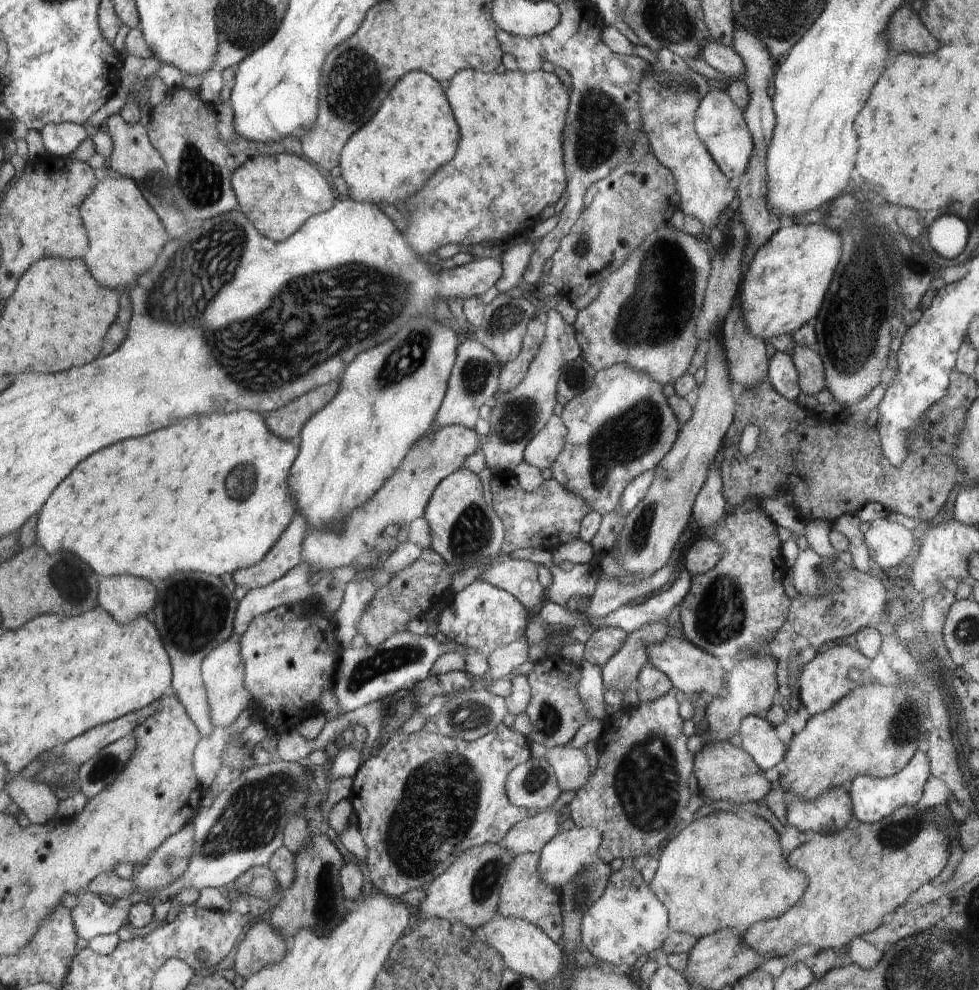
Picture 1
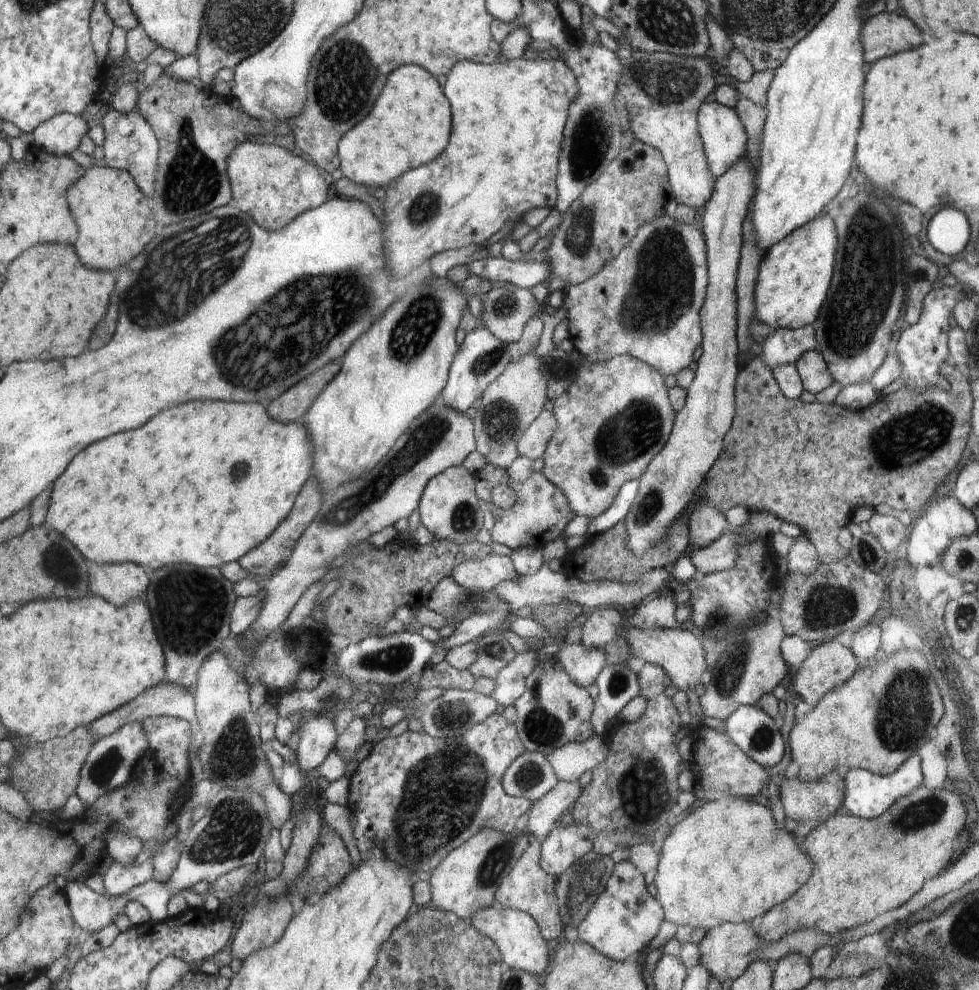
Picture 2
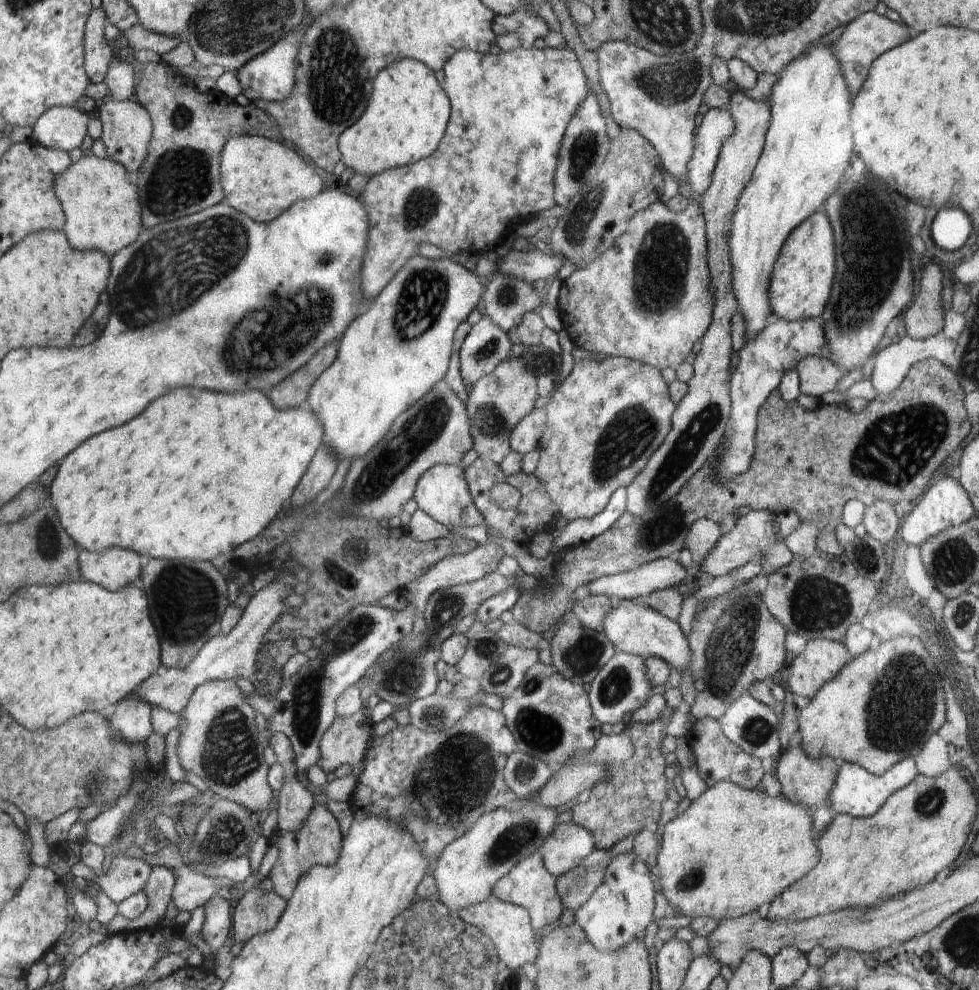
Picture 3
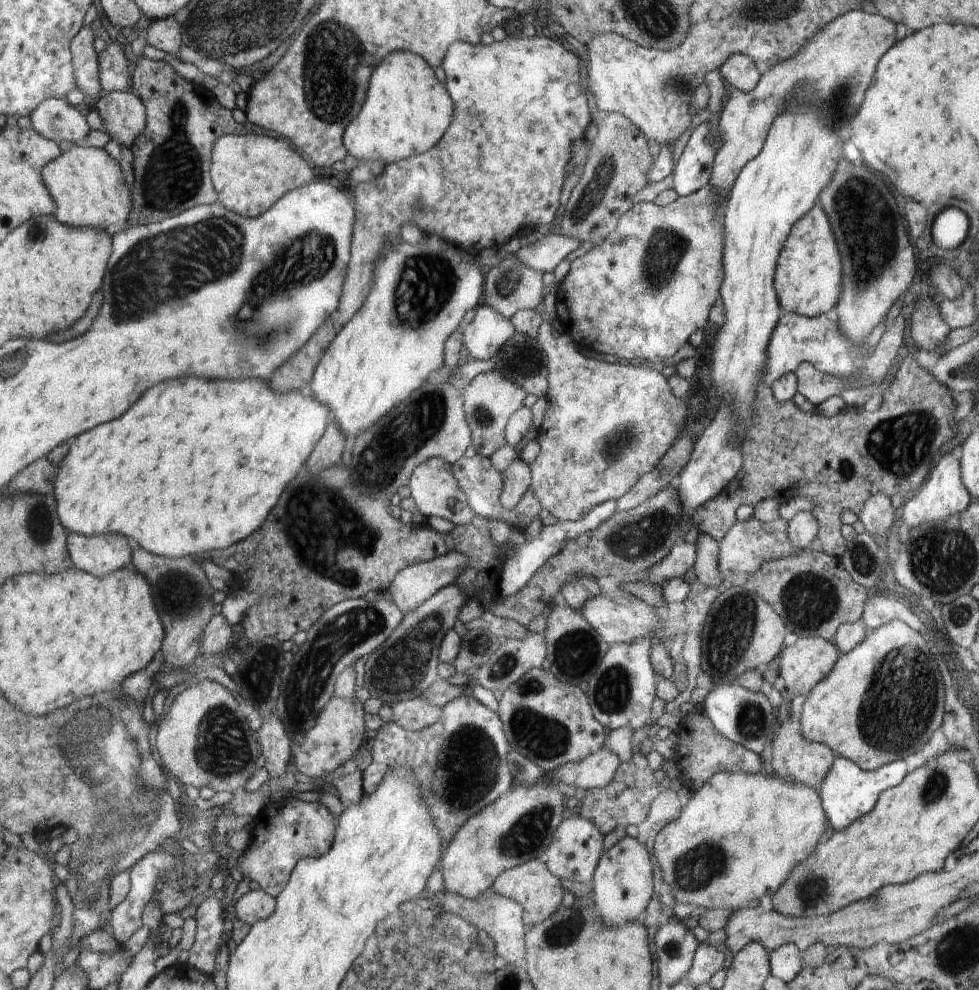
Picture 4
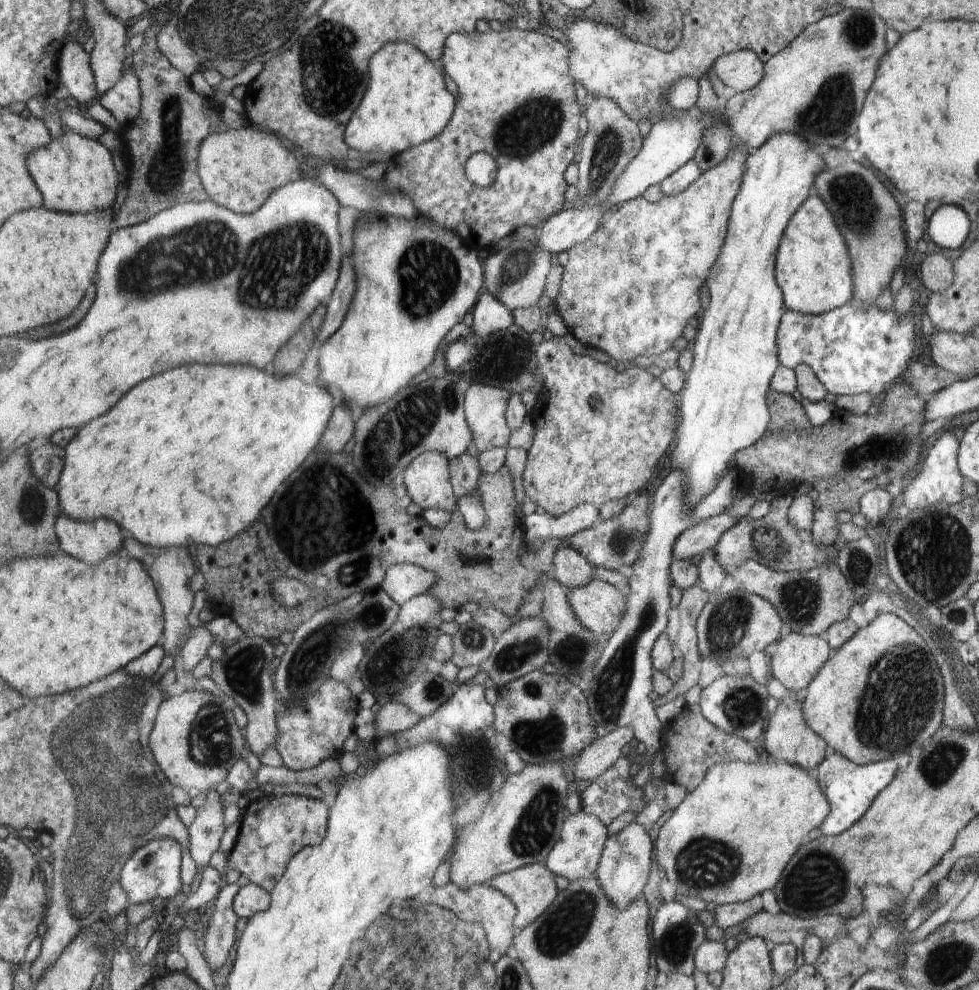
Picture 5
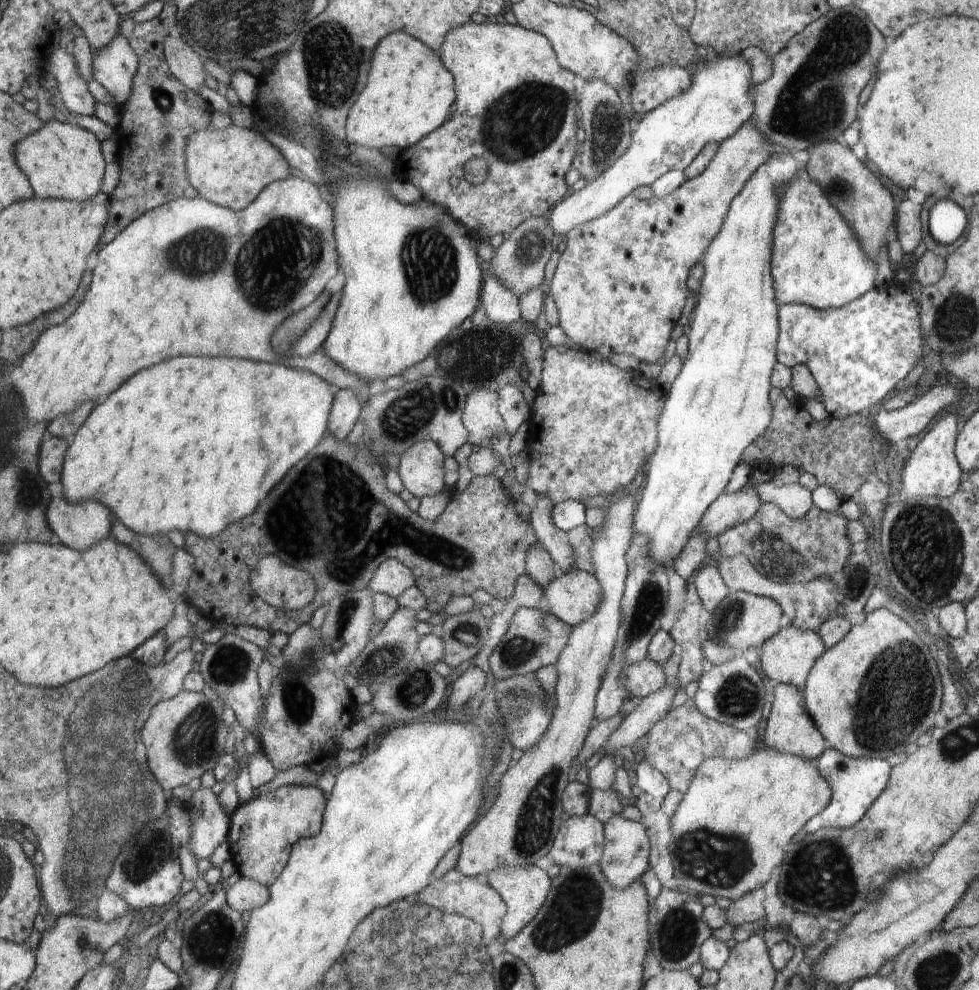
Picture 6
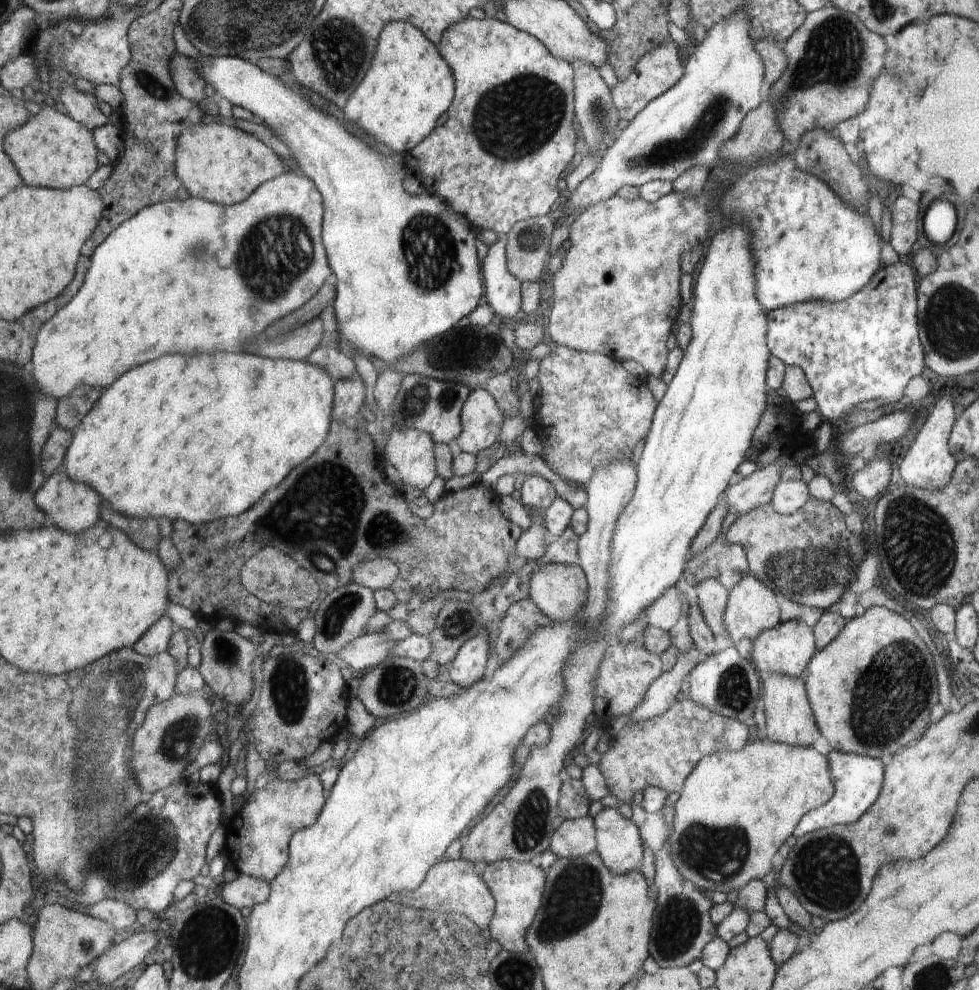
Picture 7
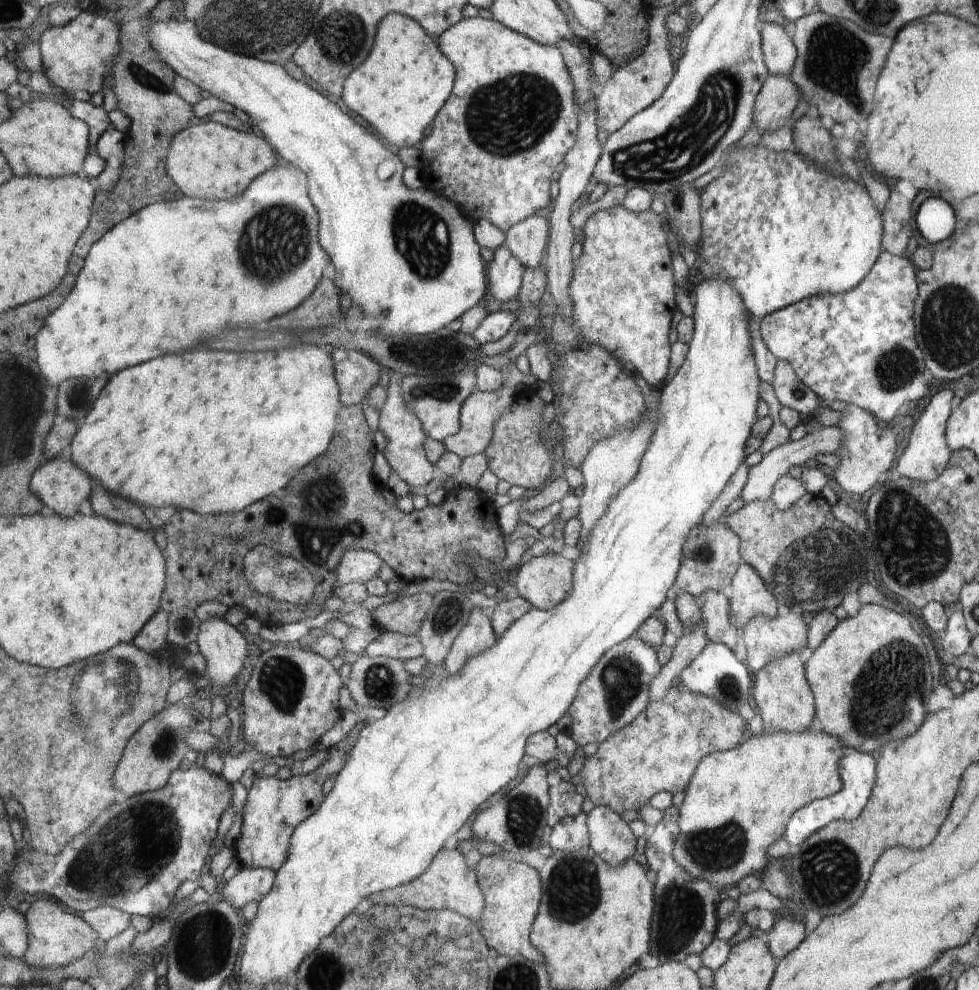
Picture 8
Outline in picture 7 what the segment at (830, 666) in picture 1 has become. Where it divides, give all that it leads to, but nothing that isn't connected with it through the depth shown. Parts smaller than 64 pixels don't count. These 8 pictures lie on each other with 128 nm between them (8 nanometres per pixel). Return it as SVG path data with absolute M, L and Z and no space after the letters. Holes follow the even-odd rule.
M802 619L788 620L773 629L765 630L756 640L751 641L751 646L751 660L758 666L760 673L785 674L794 678L803 676L802 670L812 660L812 654L818 647L816 636L812 636L812 629Z

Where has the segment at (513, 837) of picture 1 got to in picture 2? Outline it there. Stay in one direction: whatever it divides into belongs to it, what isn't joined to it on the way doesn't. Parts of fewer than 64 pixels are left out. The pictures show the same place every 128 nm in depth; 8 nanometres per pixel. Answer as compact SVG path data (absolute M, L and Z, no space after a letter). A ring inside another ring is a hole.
M559 780L544 798L534 802L534 808L528 816L528 824L521 833L527 837L535 836L542 842L553 827L559 824L563 812L576 802L579 794L577 782Z

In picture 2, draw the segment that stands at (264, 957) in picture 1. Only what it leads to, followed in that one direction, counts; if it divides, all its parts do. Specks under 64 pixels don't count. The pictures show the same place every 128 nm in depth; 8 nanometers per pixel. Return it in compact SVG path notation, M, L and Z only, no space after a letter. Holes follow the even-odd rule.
M287 896L274 898L272 902L264 897L259 904L245 912L233 941L234 957L246 962L246 958L256 950L276 944L292 921L292 905Z

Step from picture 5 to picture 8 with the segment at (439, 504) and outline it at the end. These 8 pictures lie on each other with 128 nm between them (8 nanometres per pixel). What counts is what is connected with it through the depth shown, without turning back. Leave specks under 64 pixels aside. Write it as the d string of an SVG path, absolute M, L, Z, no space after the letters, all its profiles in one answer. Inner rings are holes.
M391 371L385 372L386 384L386 402L380 408L378 430L386 437L387 444L383 450L383 454L390 464L390 470L398 473L398 476L411 486L411 488L418 488L428 484L433 478L436 477L437 469L429 458L425 450L425 440L427 435L424 428L421 426L421 419L417 417L405 405L404 395L402 390L404 387L400 382L394 378Z

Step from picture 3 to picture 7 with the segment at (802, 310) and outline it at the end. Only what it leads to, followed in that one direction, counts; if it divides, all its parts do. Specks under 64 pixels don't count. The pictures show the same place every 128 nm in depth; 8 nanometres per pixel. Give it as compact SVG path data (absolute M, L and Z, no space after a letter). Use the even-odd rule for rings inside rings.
M782 152L774 158L767 159L766 161L757 163L757 165L752 168L745 169L736 176L734 184L730 186L730 190L726 190L726 192L722 194L722 202L719 204L719 208L722 211L722 218L724 218L723 224L738 222L740 226L750 226L750 230L754 230L753 249L755 250L754 255L757 256L757 294L758 299L760 299L762 306L764 306L766 310L782 308L782 306L796 304L796 302L842 302L848 300L848 298L853 297L854 294L860 293L861 290L873 280L874 274L880 269L880 234L878 234L874 222L870 220L868 212L862 214L862 212L858 212L858 210L854 210L854 207L842 206L842 200L834 194L834 191L826 184L825 179L818 178L817 175L808 174L808 172L803 171L801 167L794 165L794 160L794 157Z

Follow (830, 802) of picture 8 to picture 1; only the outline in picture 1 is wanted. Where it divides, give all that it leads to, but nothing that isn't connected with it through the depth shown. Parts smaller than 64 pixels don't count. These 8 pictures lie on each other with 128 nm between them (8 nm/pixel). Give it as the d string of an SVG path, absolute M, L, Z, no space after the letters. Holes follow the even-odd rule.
M918 750L909 764L900 773L893 774L892 777L872 778L871 776L860 775L853 778L853 781L847 787L853 800L854 817L863 823L875 823L880 818L884 818L886 814L894 812L896 808L900 809L900 804L914 806L922 796L922 786L924 786L924 780L928 778L928 774L930 774L930 770L928 770L926 751Z

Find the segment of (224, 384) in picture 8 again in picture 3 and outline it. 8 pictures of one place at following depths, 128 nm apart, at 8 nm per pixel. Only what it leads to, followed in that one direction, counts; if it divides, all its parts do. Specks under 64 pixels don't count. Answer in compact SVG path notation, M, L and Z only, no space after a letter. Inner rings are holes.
M182 388L154 402L154 406L150 406L150 410L142 414L142 418L136 418L134 422L126 426L108 430L106 434L94 436L90 438L90 442L86 442L86 446L80 446L78 450L74 450L74 454L70 454L70 458L66 458L66 462L63 462L59 468L58 476L53 484L50 503L58 510L63 525L72 538L86 550L106 552L106 550L112 550L112 546L116 548L122 546L122 548L138 550L142 554L150 554L150 556L144 556L146 560L186 558L195 561L210 561L220 554L231 554L239 546L252 541L272 524L272 520L280 514L282 502L290 498L294 486L304 476L304 470L310 464L314 454L318 452L324 436L325 431L321 419L306 405L300 408L290 408L290 410L280 410L273 403L270 404L270 400L258 390L244 392L244 394L242 392L224 394L224 392L212 392L212 390L202 390L202 388Z

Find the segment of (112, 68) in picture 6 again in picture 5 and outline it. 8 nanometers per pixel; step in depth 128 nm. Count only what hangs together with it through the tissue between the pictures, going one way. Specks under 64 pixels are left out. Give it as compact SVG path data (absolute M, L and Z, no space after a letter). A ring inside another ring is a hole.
M136 67L125 70L122 82L104 94L100 101L120 120L121 125L132 124L140 116L143 103L143 90Z

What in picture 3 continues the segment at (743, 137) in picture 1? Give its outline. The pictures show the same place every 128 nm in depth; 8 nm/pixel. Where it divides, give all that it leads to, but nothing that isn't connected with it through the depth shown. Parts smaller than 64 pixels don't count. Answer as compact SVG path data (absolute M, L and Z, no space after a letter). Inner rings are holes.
M706 109L702 124L698 126L697 149L693 160L689 162L687 194L704 194L710 186L712 175L718 162L720 148L724 140L730 140L734 134L734 118L727 110Z

